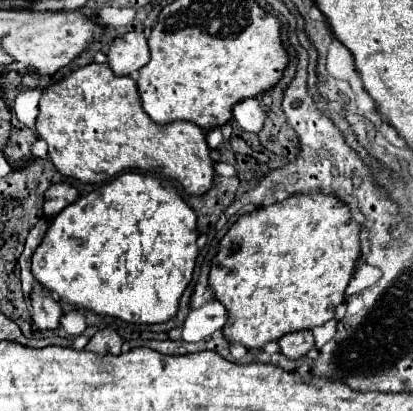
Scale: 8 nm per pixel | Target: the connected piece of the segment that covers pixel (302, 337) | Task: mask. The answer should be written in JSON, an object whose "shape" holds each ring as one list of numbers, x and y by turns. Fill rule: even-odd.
{"shape":[[299,330,299,332,291,332,291,334,285,334,281,340,279,340,279,346,281,346,281,352,291,358,291,360,297,360,301,356,305,356,311,348,313,348,315,340,313,340,313,334,311,330]]}

